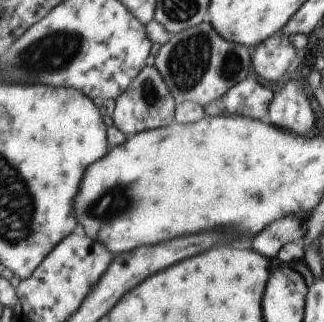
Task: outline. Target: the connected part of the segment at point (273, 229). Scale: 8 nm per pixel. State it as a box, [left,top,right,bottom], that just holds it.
[252,215,307,261]

